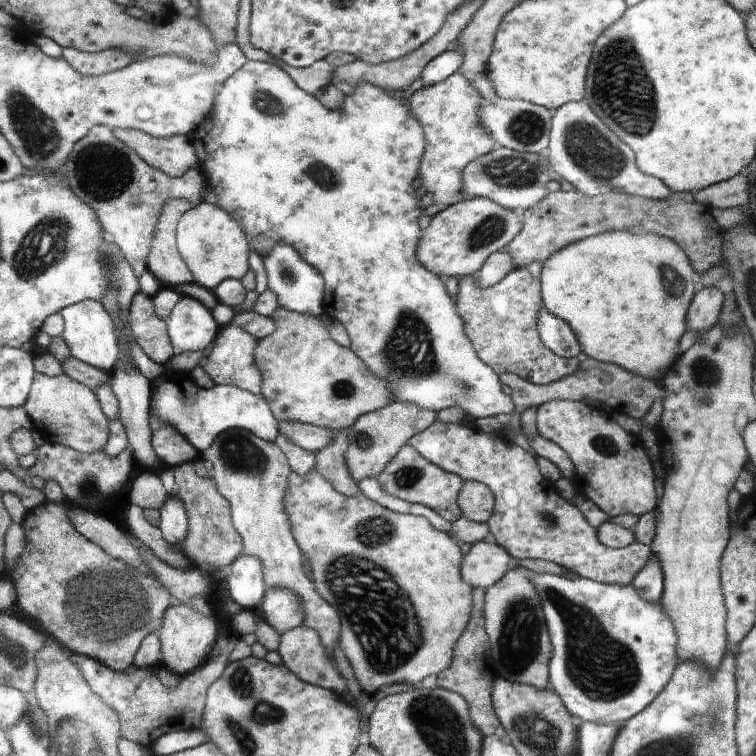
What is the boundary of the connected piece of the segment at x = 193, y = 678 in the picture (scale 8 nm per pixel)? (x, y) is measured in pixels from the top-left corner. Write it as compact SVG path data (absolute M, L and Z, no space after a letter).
M232 634L232 636L228 638L228 644L224 647L221 654L215 653L213 659L208 661L208 664L203 664L203 666L196 671L182 676L177 687L169 689L164 686L159 677L152 674L149 669L138 668L135 664L132 664L132 666L128 667L124 672L116 672L100 661L94 660L92 657L78 653L73 654L73 657L76 664L80 667L81 672L86 677L87 683L91 685L92 692L95 692L118 713L119 720L122 723L122 736L129 741L148 746L151 752L153 752L152 745L155 743L155 740L158 740L162 735L174 731L190 731L199 728L203 719L203 712L206 710L207 691L210 690L211 684L214 683L215 680L218 680L226 670L230 653L235 647L236 635L238 634Z

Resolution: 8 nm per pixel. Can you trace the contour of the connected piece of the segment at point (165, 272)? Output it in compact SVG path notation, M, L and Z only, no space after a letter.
M168 199L155 226L155 238L147 256L147 268L163 287L195 282L191 269L180 256L175 239L175 229L180 217L194 206L189 200Z

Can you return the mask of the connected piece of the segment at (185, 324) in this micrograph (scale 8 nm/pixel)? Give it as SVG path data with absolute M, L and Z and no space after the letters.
M188 295L176 303L166 323L174 354L206 349L221 329L211 310Z

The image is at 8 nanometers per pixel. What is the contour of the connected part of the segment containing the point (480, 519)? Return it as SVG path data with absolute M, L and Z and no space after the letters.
M466 481L459 496L462 517L477 523L486 523L495 510L495 495L488 485Z

